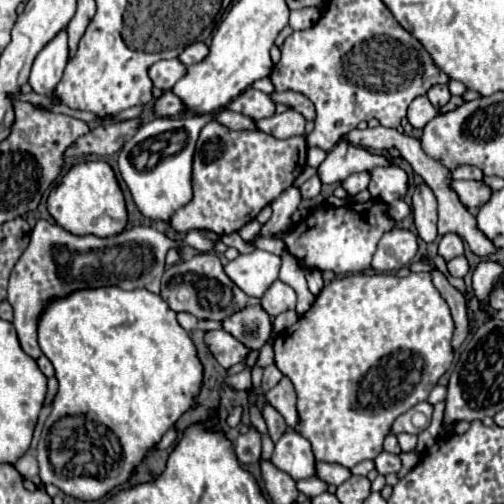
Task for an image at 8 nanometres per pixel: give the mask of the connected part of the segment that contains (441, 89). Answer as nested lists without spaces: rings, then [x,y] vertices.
[[[433,85],[433,87],[427,91],[427,97],[429,97],[429,101],[439,109],[441,105],[445,105],[445,103],[451,99],[451,93],[449,93],[449,87],[447,87],[447,85]]]

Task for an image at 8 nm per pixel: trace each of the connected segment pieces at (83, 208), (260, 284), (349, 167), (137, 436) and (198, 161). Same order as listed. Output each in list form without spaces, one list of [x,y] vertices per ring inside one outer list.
[[[89,161],[71,167],[61,183],[51,191],[47,209],[57,225],[73,235],[115,237],[127,227],[127,209],[121,187],[113,175],[113,169],[103,161]]]
[[[257,249],[249,255],[239,255],[235,261],[229,261],[225,265],[225,273],[251,297],[263,297],[271,283],[277,281],[279,265],[281,259],[277,255]]]
[[[341,141],[327,153],[327,159],[317,169],[323,183],[341,183],[353,173],[371,171],[375,167],[389,167],[391,161],[385,155],[375,155],[363,147]]]
[[[97,287],[97,289],[81,289],[81,291],[73,291],[67,297],[59,297],[47,303],[47,307],[43,309],[43,313],[39,315],[39,347],[43,351],[43,355],[53,363],[55,367],[55,377],[59,381],[59,389],[51,407],[51,413],[43,425],[41,431],[41,439],[37,445],[37,463],[39,463],[39,475],[43,483],[53,483],[55,487],[59,487],[63,493],[75,497],[75,499],[83,499],[83,501],[97,501],[101,499],[107,491],[111,491],[115,485],[121,485],[127,481],[129,473],[133,471],[133,467],[145,457],[145,453],[161,439],[161,435],[173,427],[173,423],[181,417],[181,413],[185,413],[189,409],[189,405],[193,403],[193,397],[197,395],[199,387],[201,387],[201,379],[203,379],[203,369],[201,363],[197,361],[197,353],[193,349],[193,341],[187,335],[187,331],[177,323],[175,319],[175,311],[169,309],[169,305],[159,297],[149,293],[147,289],[133,289],[133,291],[125,291],[121,287]]]
[[[209,121],[199,135],[193,159],[193,199],[167,221],[175,231],[213,231],[229,235],[253,221],[259,211],[277,199],[301,175],[307,161],[305,137],[275,139],[257,129],[231,131]]]

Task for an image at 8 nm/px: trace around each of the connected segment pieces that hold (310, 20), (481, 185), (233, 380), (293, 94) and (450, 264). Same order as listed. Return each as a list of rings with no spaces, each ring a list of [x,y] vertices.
[[[297,9],[297,11],[291,11],[289,27],[291,29],[307,29],[307,27],[313,27],[317,21],[319,21],[317,9]]]
[[[471,179],[471,181],[453,181],[451,185],[453,185],[453,189],[457,191],[461,203],[467,209],[477,209],[477,207],[485,205],[493,195],[491,187],[485,181],[475,181],[475,179]]]
[[[246,369],[241,373],[230,375],[227,384],[235,390],[248,391],[251,389],[251,370]]]
[[[283,91],[283,93],[271,93],[271,97],[273,97],[275,103],[285,103],[285,105],[289,105],[291,109],[299,111],[305,119],[315,119],[313,103],[311,103],[303,93],[297,93],[297,91]]]
[[[459,255],[459,257],[453,257],[451,261],[447,261],[447,271],[453,277],[465,277],[469,273],[469,263],[467,263],[465,255]]]

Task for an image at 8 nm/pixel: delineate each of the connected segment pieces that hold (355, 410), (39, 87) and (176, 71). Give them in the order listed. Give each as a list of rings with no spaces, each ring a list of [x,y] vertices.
[[[361,273],[339,277],[339,281],[325,285],[309,313],[287,331],[279,333],[273,343],[275,365],[291,379],[297,391],[297,411],[301,417],[299,433],[309,439],[315,457],[325,463],[339,463],[347,469],[365,459],[375,459],[383,451],[389,425],[401,413],[427,397],[432,405],[444,401],[447,388],[437,381],[453,361],[451,335],[453,319],[449,307],[435,289],[429,273],[411,273],[407,277]]]
[[[59,31],[35,57],[29,85],[35,93],[49,95],[53,91],[53,85],[61,79],[65,65],[69,59],[69,45],[67,45],[67,31]]]
[[[169,59],[169,61],[159,61],[155,63],[151,69],[149,69],[149,77],[153,81],[155,87],[163,89],[163,91],[169,91],[173,89],[173,85],[185,77],[187,73],[187,67],[179,61],[179,59]]]

